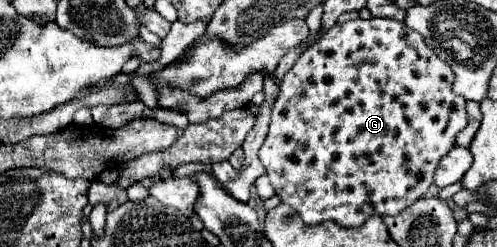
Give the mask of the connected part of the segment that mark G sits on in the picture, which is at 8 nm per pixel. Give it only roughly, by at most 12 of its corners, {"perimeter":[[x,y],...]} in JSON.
{"perimeter":[[401,21],[333,25],[259,159],[305,225],[433,183],[467,125]]}

